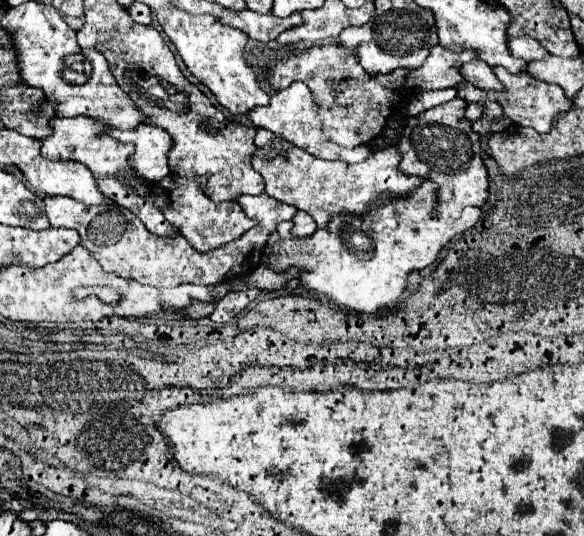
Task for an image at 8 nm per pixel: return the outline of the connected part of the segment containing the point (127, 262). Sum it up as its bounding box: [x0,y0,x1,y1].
[44,192,298,288]

